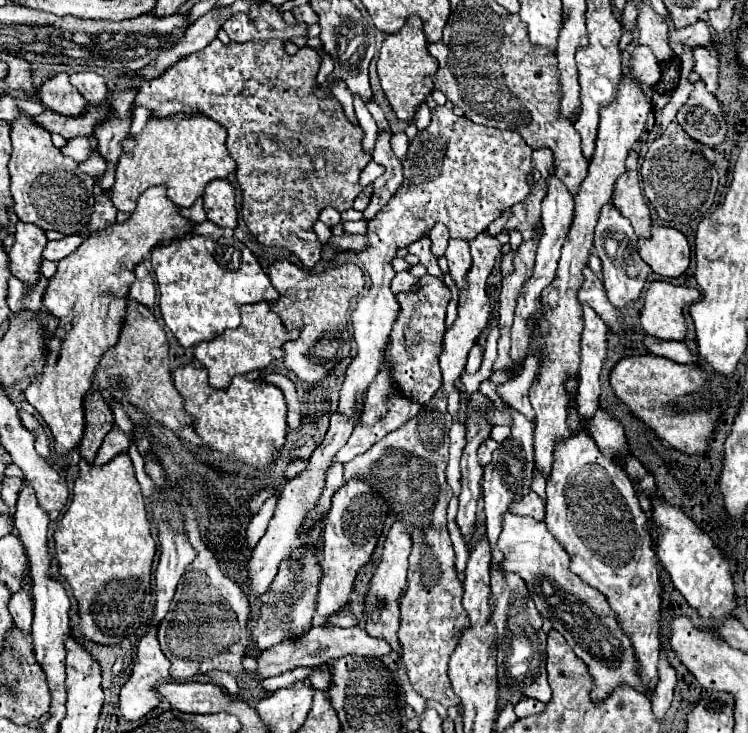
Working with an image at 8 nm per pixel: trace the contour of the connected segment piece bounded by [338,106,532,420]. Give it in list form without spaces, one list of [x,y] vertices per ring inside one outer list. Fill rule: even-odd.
[[[436,106],[432,110],[430,126],[416,134],[414,142],[410,144],[410,148],[406,152],[406,158],[402,162],[404,182],[402,182],[400,190],[390,198],[390,202],[382,210],[382,214],[378,214],[372,222],[368,222],[368,230],[364,234],[368,238],[368,246],[362,250],[352,250],[356,254],[356,258],[362,262],[364,270],[370,274],[371,284],[367,295],[358,301],[356,309],[350,314],[350,322],[354,328],[354,340],[358,344],[358,354],[346,370],[346,380],[340,390],[338,412],[344,418],[358,418],[360,420],[358,394],[366,394],[370,382],[376,378],[376,374],[384,366],[384,348],[388,346],[392,324],[400,312],[398,300],[394,298],[394,294],[390,290],[390,280],[396,274],[390,266],[390,260],[396,256],[396,250],[400,246],[406,246],[406,244],[418,240],[420,236],[428,234],[428,230],[436,222],[444,222],[448,226],[450,238],[460,238],[466,242],[476,238],[476,234],[484,232],[488,228],[488,224],[494,222],[504,208],[510,208],[528,196],[530,184],[526,178],[530,172],[530,154],[532,154],[532,148],[524,142],[524,138],[520,138],[520,134],[514,134],[510,130],[496,130],[496,128],[478,126],[466,116],[456,116],[446,106]]]

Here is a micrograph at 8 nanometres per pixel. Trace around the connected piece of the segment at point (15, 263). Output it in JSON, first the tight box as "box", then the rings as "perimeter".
{"box":[10,222,48,286],"perimeter":[[[16,222],[16,232],[14,232],[14,244],[10,248],[10,272],[24,280],[28,286],[34,286],[38,276],[40,276],[40,260],[42,260],[42,250],[48,242],[44,230],[32,224]]]}

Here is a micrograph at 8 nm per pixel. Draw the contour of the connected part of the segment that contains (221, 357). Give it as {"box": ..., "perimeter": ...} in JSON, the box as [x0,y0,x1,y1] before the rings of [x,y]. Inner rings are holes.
{"box":[194,302,292,388],"perimeter":[[[268,302],[246,304],[240,310],[242,324],[234,330],[224,330],[210,342],[200,342],[194,348],[194,358],[208,370],[208,382],[214,388],[226,388],[236,374],[262,370],[272,362],[272,348],[280,348],[292,336],[282,326],[280,318],[270,310]]]}

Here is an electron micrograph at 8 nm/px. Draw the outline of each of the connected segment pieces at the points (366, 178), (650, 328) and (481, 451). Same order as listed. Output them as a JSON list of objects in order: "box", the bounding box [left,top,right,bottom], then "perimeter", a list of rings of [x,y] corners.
[{"box":[360,162,382,186],"perimeter":[[[368,162],[368,166],[362,170],[362,176],[360,176],[360,184],[362,186],[368,186],[368,184],[372,184],[380,174],[382,174],[382,166],[380,164],[376,164],[376,162]]]},{"box":[640,280,700,340],"perimeter":[[[654,280],[644,294],[640,324],[646,334],[662,340],[684,340],[686,320],[684,308],[700,300],[696,288],[678,286],[668,280]]]},{"box":[478,438,498,466],"perimeter":[[[488,438],[488,440],[484,440],[484,442],[480,444],[480,448],[478,448],[478,458],[480,458],[480,464],[482,464],[482,466],[486,466],[486,464],[490,462],[492,452],[496,450],[496,446],[498,446],[498,442],[494,442],[492,438]]]}]

